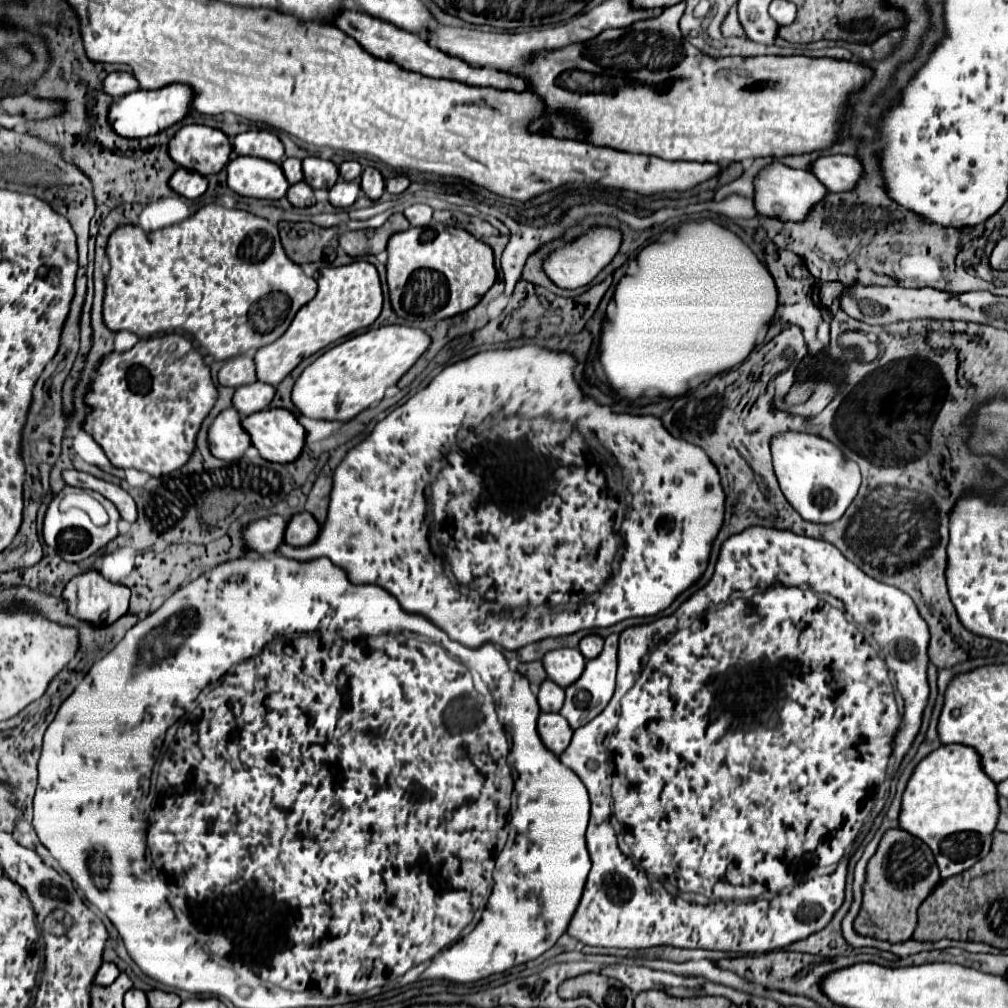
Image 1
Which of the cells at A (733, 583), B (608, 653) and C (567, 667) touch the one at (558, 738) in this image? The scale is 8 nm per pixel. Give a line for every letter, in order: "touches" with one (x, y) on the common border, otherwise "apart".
A: touches (568, 744)
B: touches (566, 720)
C: apart

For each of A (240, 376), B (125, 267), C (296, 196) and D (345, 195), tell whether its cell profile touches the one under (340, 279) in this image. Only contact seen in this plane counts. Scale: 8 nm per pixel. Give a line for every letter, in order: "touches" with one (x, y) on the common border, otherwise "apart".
A: touches (255, 365)
B: touches (294, 315)
C: apart
D: apart

